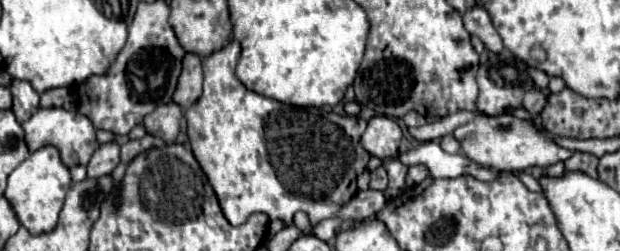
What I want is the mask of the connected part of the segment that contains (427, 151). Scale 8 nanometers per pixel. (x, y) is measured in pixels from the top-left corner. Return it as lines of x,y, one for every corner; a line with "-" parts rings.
436,141
420,143
418,147
414,147
406,153
400,153
396,159
402,161
406,167
424,165
428,169
430,177
476,175
476,179
480,179
480,181
492,181
498,175
498,171
484,167
484,165
476,165
462,153
456,153
456,155
444,153

